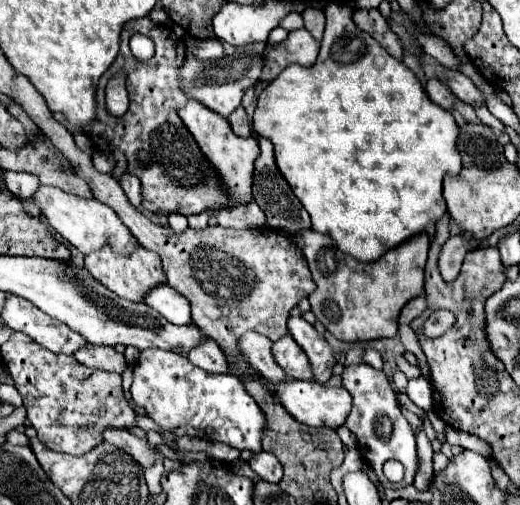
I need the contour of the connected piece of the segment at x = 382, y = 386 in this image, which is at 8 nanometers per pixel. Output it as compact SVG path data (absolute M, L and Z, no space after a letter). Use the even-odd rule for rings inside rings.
M350 365L342 373L342 387L352 395L352 411L346 419L346 427L358 437L358 449L362 451L362 457L368 459L374 473L378 475L380 483L386 489L402 489L412 485L414 475L418 473L420 461L418 461L418 449L416 449L416 435L404 415L400 413L400 405L396 401L396 393L390 387L388 377L382 371L372 369L370 365ZM368 455L368 457L366 457ZM388 459L396 459L404 465L406 475L400 483L390 483L384 473L382 465Z

